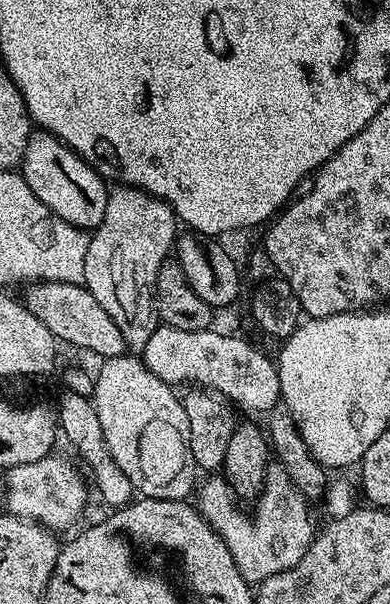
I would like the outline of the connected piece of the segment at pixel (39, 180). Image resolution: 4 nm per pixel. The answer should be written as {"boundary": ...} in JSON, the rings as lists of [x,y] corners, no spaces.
{"boundary":[[[46,132],[32,133],[25,148],[21,173],[33,196],[37,196],[43,207],[53,211],[61,220],[88,232],[94,231],[101,224],[109,193],[108,183],[99,171],[92,168],[60,138],[54,138]]]}

